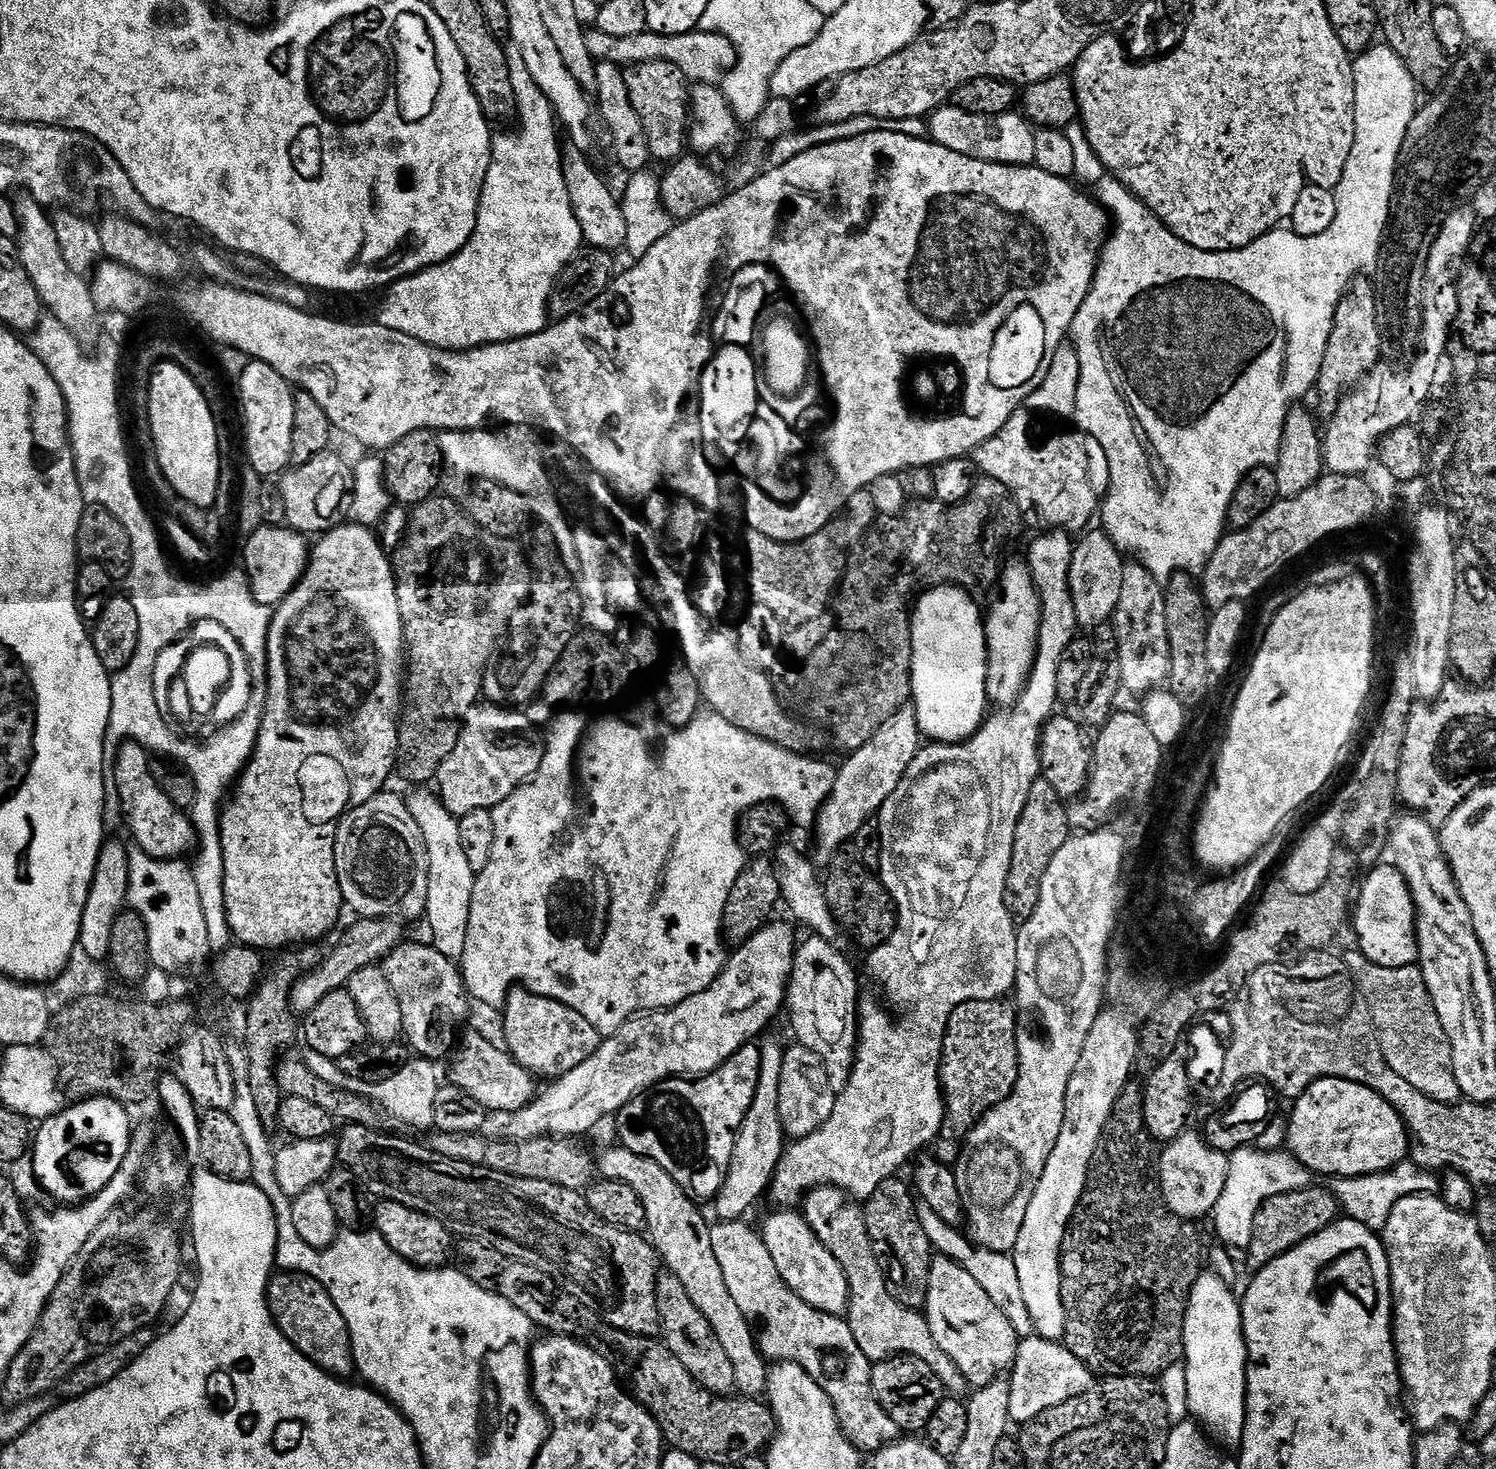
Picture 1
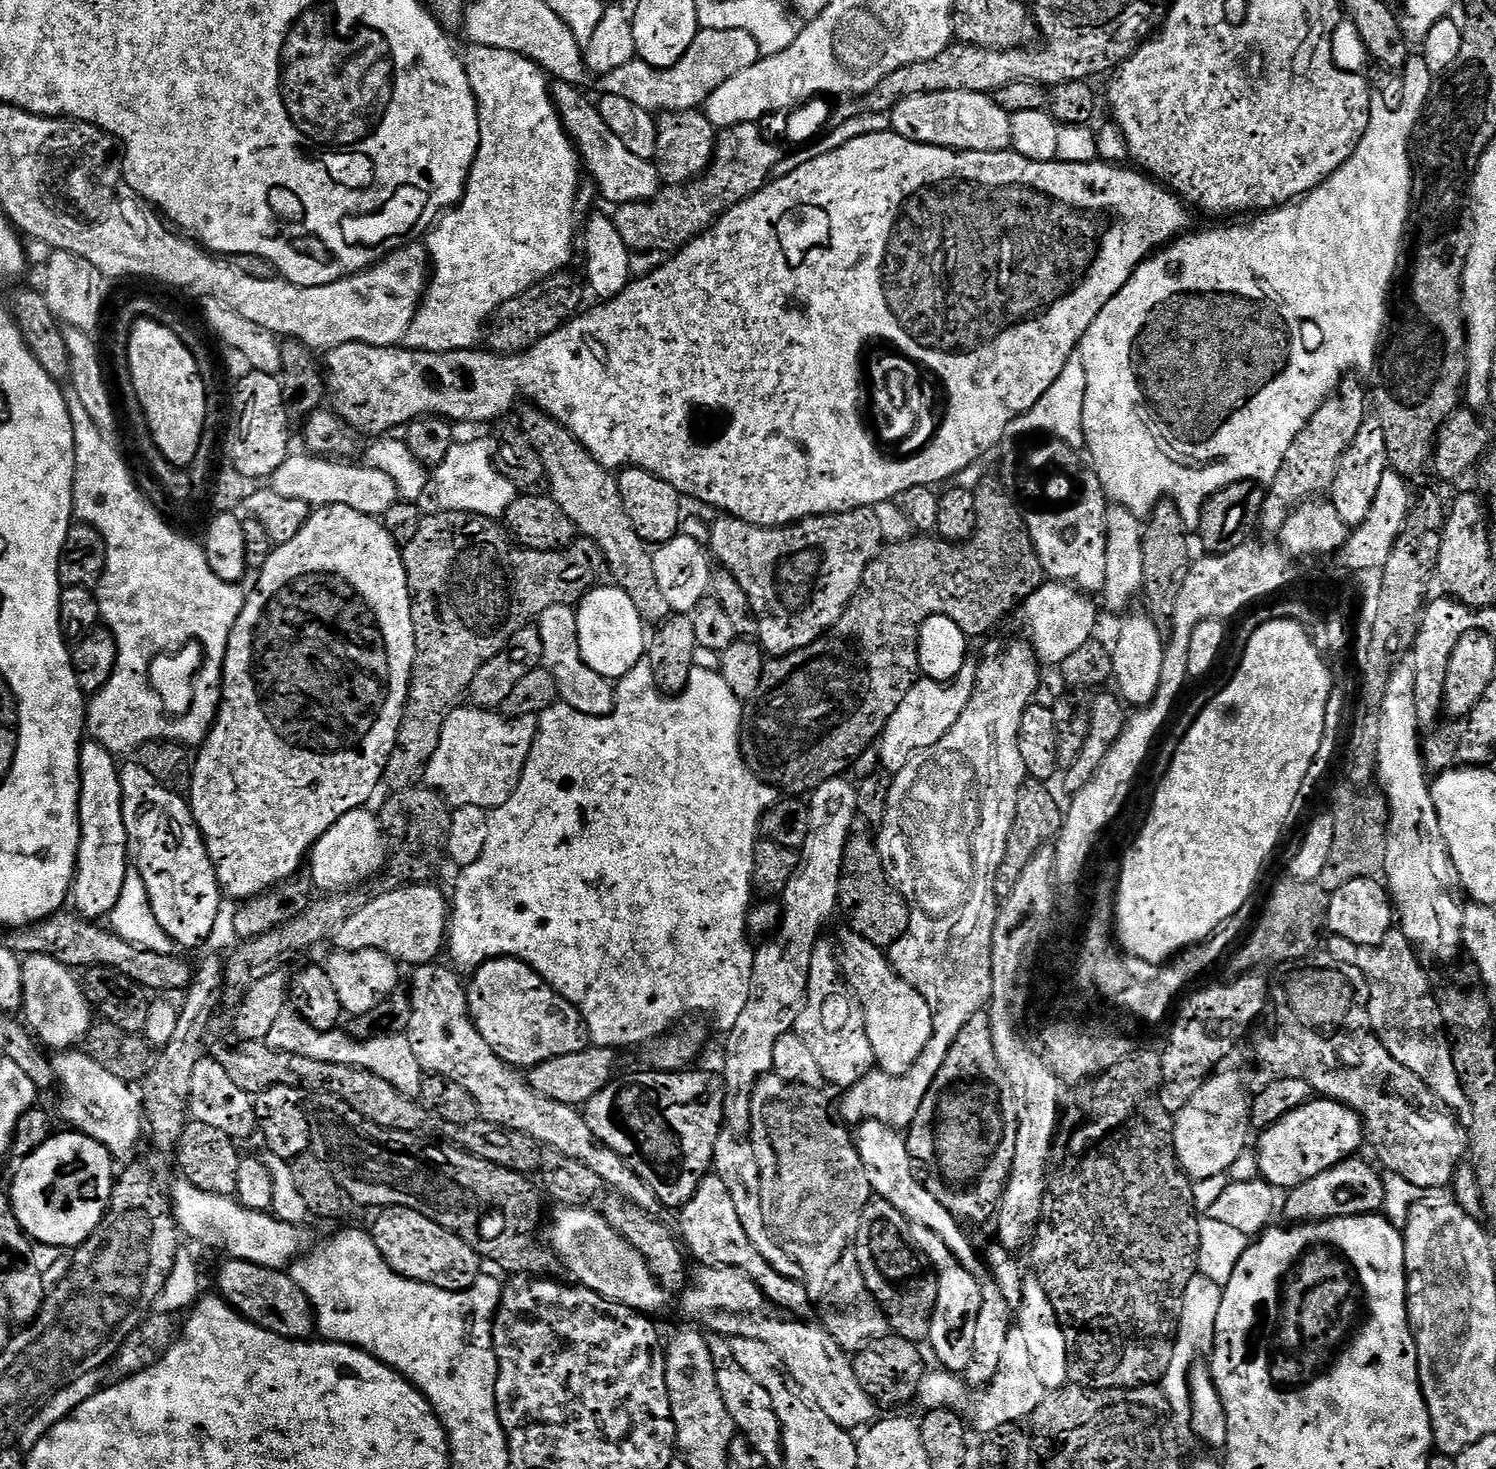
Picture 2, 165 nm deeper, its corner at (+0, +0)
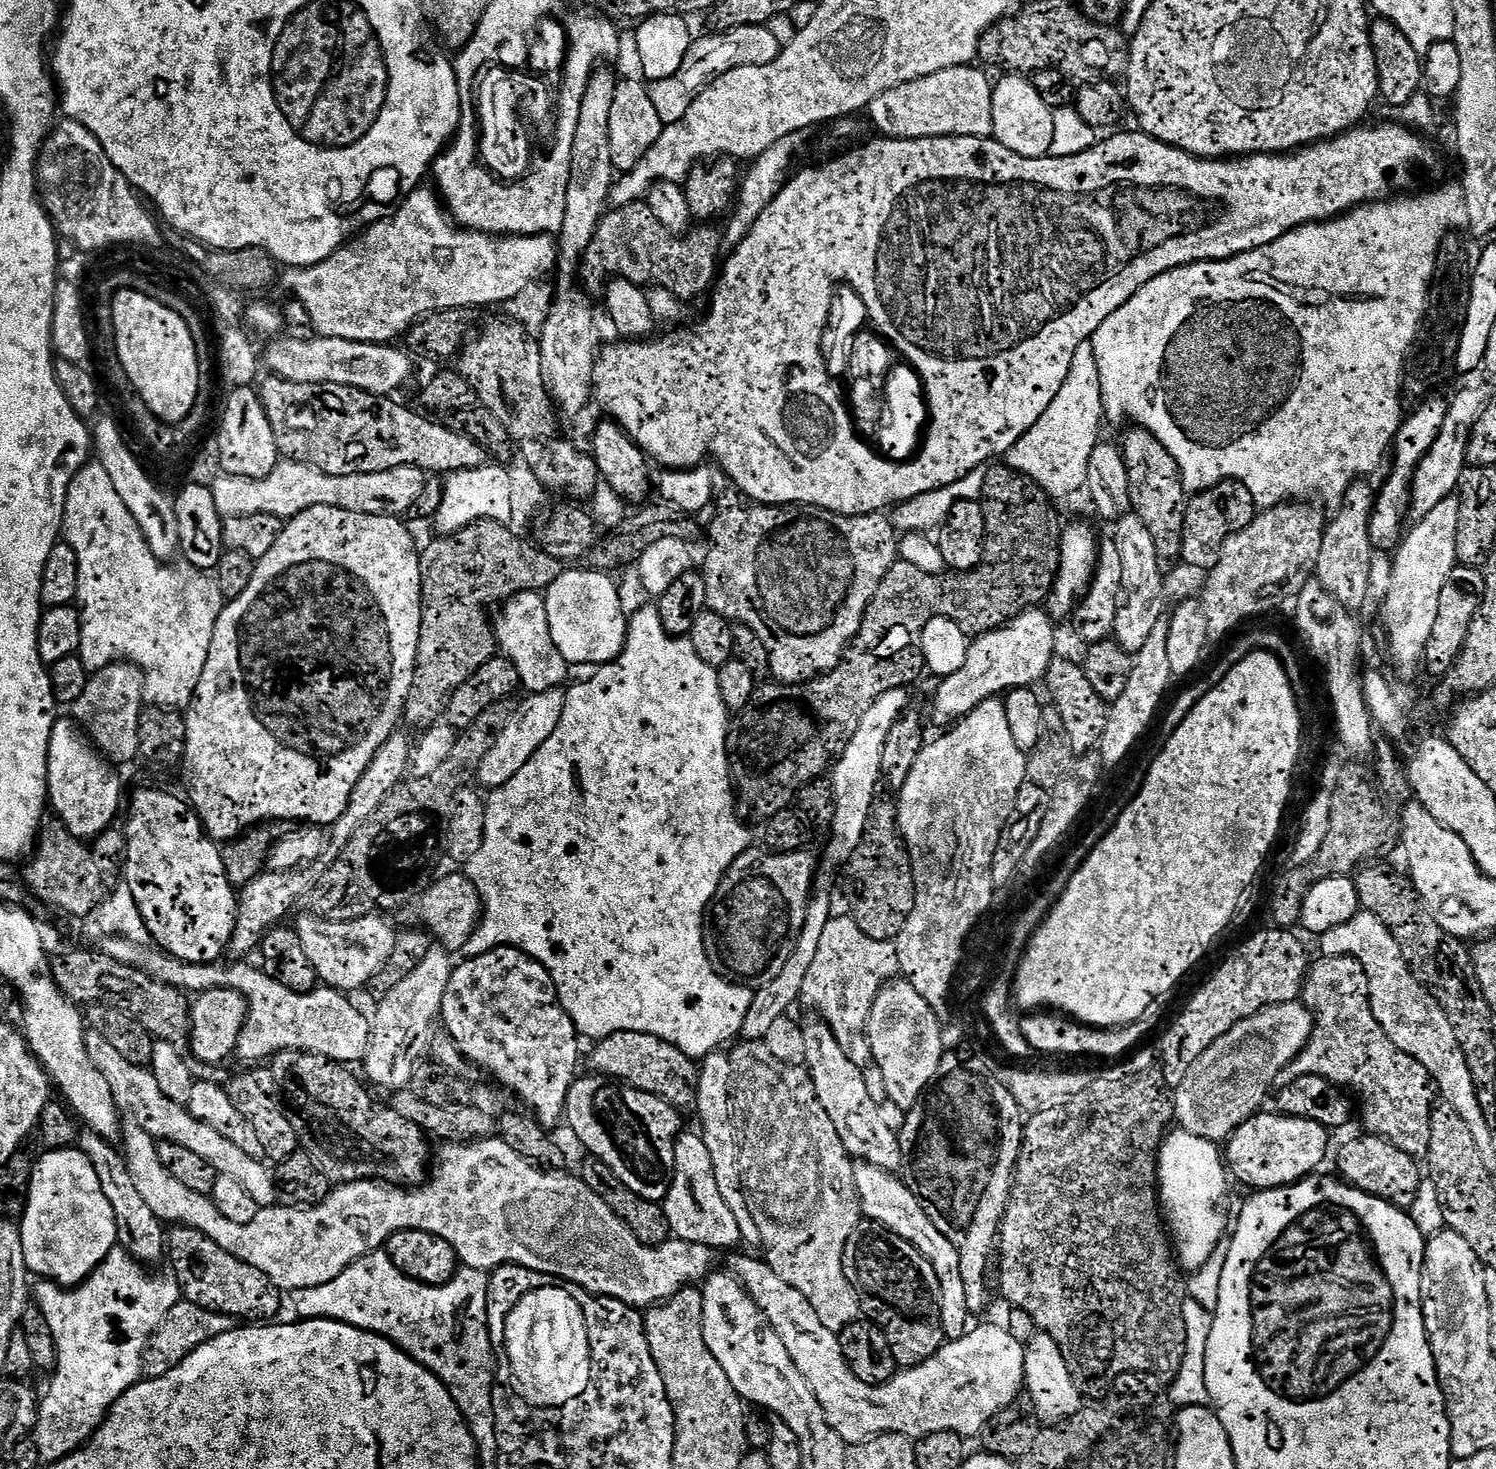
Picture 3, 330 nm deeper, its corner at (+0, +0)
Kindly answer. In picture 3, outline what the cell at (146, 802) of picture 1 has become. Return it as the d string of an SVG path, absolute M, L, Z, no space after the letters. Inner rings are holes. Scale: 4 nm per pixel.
M144 788L133 794L132 805L126 808L128 865L124 868L123 879L133 892L134 902L145 920L151 939L165 953L187 964L211 964L219 961L219 956L231 945L232 931L236 925L238 892L227 880L217 841L204 831L195 811L181 800L168 792L159 792L156 788Z

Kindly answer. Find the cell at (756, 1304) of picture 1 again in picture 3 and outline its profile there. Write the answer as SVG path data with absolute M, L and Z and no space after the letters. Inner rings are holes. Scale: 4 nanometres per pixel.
M681 1131L676 1138L674 1162L676 1170L672 1173L672 1185L662 1201L671 1235L677 1240L701 1244L713 1250L739 1245L741 1236L738 1219L734 1218L730 1207L719 1194L713 1163L702 1136L695 1131Z

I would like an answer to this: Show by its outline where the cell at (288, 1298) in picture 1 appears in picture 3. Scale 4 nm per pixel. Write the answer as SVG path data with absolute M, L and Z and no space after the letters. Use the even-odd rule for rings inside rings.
M183 1226L174 1232L173 1236L171 1233L166 1256L169 1261L172 1259L171 1271L180 1284L183 1299L227 1316L245 1316L248 1322L263 1321L260 1320L263 1316L272 1316L279 1310L281 1289L274 1287L262 1270L222 1250L222 1246L205 1237L203 1232Z

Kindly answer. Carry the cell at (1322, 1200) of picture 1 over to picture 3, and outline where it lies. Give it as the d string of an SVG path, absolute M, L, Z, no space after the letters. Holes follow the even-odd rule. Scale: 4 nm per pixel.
M1363 1135L1341 1146L1340 1153L1336 1156L1337 1170L1335 1169L1339 1179L1351 1188L1357 1188L1366 1194L1385 1200L1396 1208L1411 1210L1414 1198L1418 1198L1418 1186L1422 1179L1421 1165L1420 1168L1416 1165L1419 1164L1417 1157L1406 1154L1406 1150L1398 1150L1394 1142L1382 1136Z

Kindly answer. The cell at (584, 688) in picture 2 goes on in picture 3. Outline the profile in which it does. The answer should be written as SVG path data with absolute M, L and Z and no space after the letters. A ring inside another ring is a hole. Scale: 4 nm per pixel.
M539 591L520 592L503 608L504 613L494 620L494 635L499 651L516 667L520 684L528 687L527 691L532 694L560 688L568 676L570 665L551 641L543 595Z

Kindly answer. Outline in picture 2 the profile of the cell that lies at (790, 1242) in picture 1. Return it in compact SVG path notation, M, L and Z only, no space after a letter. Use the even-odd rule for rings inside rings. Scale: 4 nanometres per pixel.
M722 1130L718 1136L718 1141L715 1142L713 1171L715 1175L722 1178L722 1182L726 1183L727 1192L731 1195L737 1207L742 1228L746 1231L750 1242L754 1243L758 1252L762 1254L762 1258L770 1262L774 1270L778 1271L778 1274L782 1274L783 1277L788 1277L791 1280L799 1279L803 1275L801 1267L782 1250L780 1243L776 1241L776 1237L768 1230L768 1223L766 1223L765 1215L762 1212L761 1172L758 1170L758 1162L754 1158L751 1143L729 1130Z

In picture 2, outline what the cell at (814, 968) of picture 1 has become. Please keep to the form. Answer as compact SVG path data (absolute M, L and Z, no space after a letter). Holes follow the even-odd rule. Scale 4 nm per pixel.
M836 980L826 988L808 988L805 1008L798 1015L795 1032L810 1046L814 1059L822 1070L825 1081L839 1090L853 1088L867 1072L873 1071L876 1059L866 1032L866 1018L862 1006L855 996L850 1000L842 994Z

